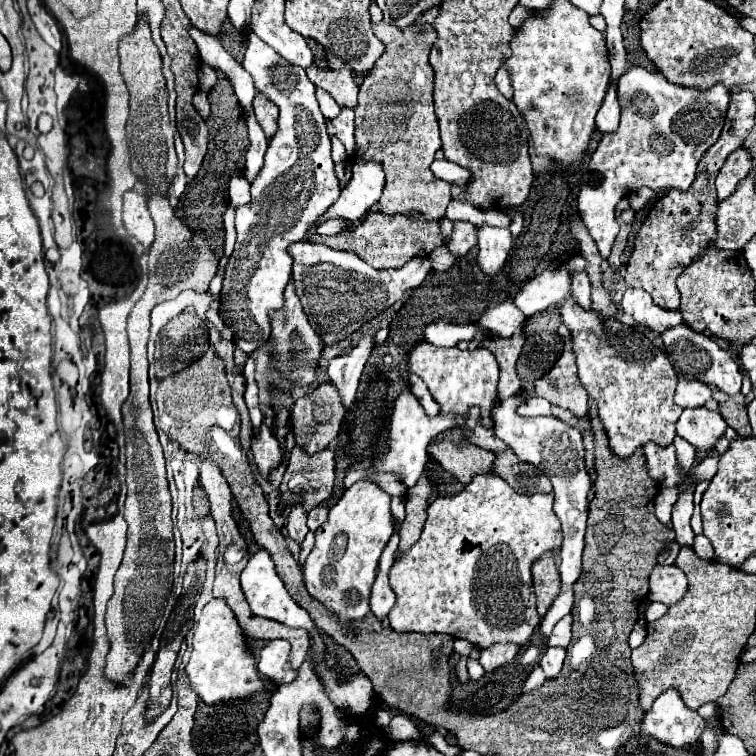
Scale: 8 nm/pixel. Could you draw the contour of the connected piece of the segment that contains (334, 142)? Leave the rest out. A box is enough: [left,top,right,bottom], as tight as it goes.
[331,135,347,163]

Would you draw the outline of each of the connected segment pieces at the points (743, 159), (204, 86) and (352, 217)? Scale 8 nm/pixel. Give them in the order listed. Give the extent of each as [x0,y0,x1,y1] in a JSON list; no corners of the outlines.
[[716,148,752,200],[198,64,217,92],[318,162,384,224]]

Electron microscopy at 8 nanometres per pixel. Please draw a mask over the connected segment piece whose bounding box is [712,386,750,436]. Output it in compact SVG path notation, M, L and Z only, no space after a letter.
M712 386L712 398L718 402L720 414L728 422L728 426L734 428L740 436L748 436L750 426L748 426L748 414L744 408L744 396L742 394L728 396L720 390L716 390L716 386Z

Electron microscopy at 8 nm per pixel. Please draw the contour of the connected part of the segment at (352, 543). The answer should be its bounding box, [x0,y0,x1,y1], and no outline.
[302,480,394,624]

